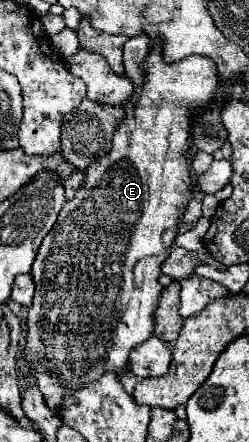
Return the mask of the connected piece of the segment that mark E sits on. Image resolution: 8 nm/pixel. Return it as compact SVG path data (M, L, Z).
M151 47L149 55L147 55L147 63L145 67L145 85L143 87L135 87L135 95L131 97L131 101L127 101L127 119L125 123L119 125L115 139L113 139L113 149L109 155L105 155L103 159L97 159L97 163L91 163L85 169L85 179L81 181L81 187L77 189L75 197L71 201L67 201L59 213L59 219L55 223L55 227L51 229L51 235L47 235L47 239L43 239L39 253L35 257L31 275L35 279L37 285L37 293L33 299L33 305L29 307L27 313L27 357L33 361L35 365L35 381L39 391L43 393L47 405L57 411L59 403L63 401L63 395L67 395L67 389L81 389L83 385L99 379L103 373L113 371L113 373L121 373L127 369L127 361L129 361L129 353L141 345L143 341L147 341L153 335L153 327L155 327L155 307L159 303L159 295L163 291L163 287L159 285L157 277L161 275L161 263L167 259L169 249L177 237L177 229L179 229L179 219L187 207L187 203L191 201L191 177L189 177L189 169L187 169L187 153L189 153L189 145L191 145L191 129L189 129L189 121L191 115L195 113L195 107L203 107L205 103L209 103L217 89L219 89L219 77L217 77L217 69L215 63L211 59L193 55L193 57L185 57L183 61L177 63L165 63L163 55L159 51L159 47Z

